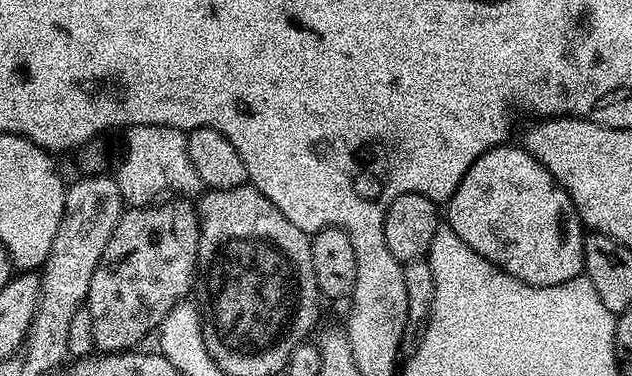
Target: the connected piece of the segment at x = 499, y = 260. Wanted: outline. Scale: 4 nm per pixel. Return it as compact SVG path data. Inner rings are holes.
M507 143L498 146L497 149L490 149L484 155L480 155L476 159L476 163L472 163L472 167L468 167L468 171L464 175L464 179L456 187L456 191L450 197L448 204L444 209L444 217L448 220L448 228L456 231L456 235L460 235L460 239L464 239L464 243L468 243L468 247L472 247L472 251L476 251L484 259L488 259L492 264L503 269L510 276L520 279L529 285L559 285L560 283L568 283L568 279L576 279L583 276L584 273L584 226L578 213L574 210L572 199L564 191L564 187L560 187L560 183L538 162L538 158L527 153L521 147L515 147L513 144Z

